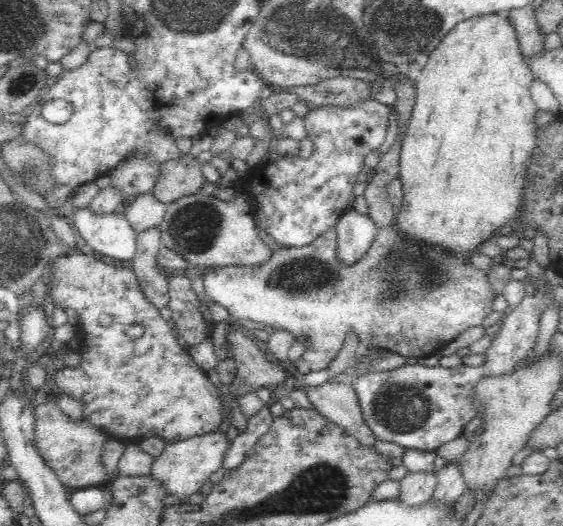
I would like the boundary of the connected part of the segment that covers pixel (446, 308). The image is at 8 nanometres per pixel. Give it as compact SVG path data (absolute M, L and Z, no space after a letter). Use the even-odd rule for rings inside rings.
M395 224L377 228L374 241L372 241L372 245L368 247L368 251L366 251L362 257L358 258L358 261L354 261L352 265L346 265L337 255L336 229L332 228L320 235L320 237L317 237L310 245L305 245L304 247L289 248L277 244L276 248L270 249L268 261L264 261L264 263L260 263L260 265L244 265L242 267L238 265L228 265L210 268L203 272L203 281L206 295L210 297L210 301L214 301L224 306L228 310L231 319L236 319L238 321L250 320L264 325L270 325L274 330L280 329L281 331L288 331L295 337L310 338L310 342L312 342L310 343L310 346L312 347L310 347L308 351L305 351L300 359L294 363L300 375L304 375L304 373L308 373L308 371L327 369L326 367L328 367L329 362L338 355L342 345L345 343L345 338L349 331L358 337L362 349L387 350L388 352L400 354L401 356L404 356L404 358L413 357L416 359L427 357L431 353L438 353L444 345L451 340L454 340L460 333L474 326L482 326L484 319L493 312L492 303L496 297L494 294L496 292L493 290L492 285L490 285L486 271L477 269L472 262L469 262L468 258L463 257L463 255L460 255L459 253L448 251L445 247L428 245L427 243L421 243L421 241L415 241L415 239L405 237L405 235L395 227ZM392 281L396 281L394 285L404 287L406 293L400 291L396 299L390 299L392 295L388 295L388 293L392 293L392 289L390 289Z

